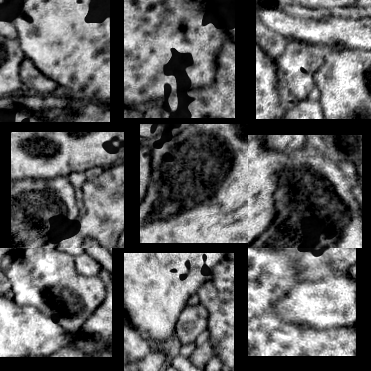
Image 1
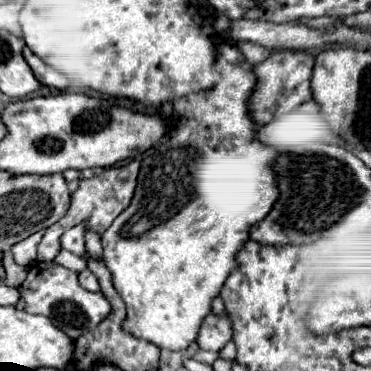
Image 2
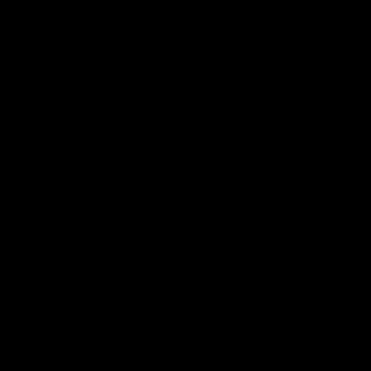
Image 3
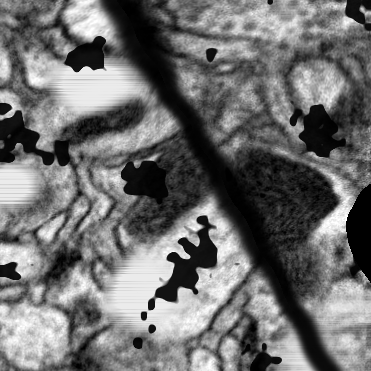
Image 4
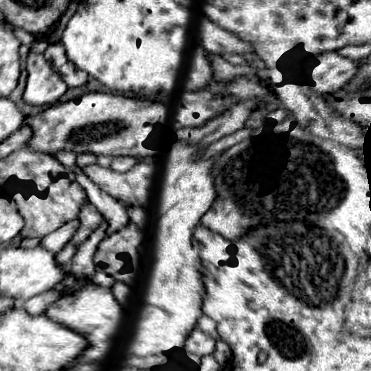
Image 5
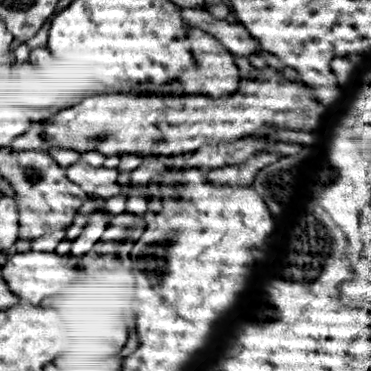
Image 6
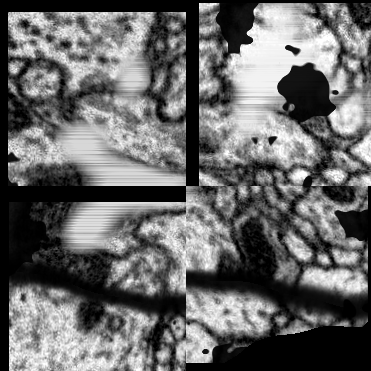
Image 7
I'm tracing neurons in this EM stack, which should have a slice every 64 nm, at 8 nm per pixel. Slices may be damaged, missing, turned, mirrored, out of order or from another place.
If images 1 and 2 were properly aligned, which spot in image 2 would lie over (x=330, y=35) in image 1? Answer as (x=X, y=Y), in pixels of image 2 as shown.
(x=322, y=39)

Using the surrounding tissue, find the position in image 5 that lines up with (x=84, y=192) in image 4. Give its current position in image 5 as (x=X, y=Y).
(x=90, y=201)

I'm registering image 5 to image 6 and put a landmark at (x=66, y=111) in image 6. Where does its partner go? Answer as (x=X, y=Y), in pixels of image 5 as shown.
(x=68, y=108)

